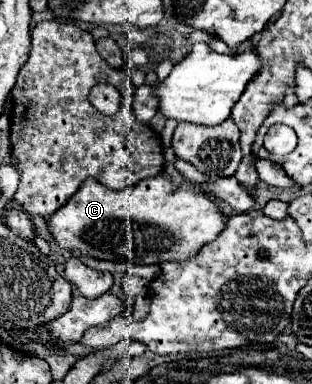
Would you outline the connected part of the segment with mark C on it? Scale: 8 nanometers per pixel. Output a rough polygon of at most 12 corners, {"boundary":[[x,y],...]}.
{"boundary":[[160,174],[88,178],[46,224],[60,248],[160,264],[194,256],[226,218]]}

